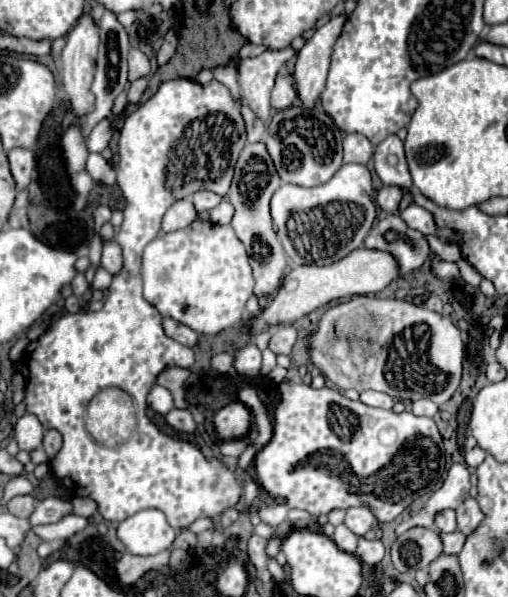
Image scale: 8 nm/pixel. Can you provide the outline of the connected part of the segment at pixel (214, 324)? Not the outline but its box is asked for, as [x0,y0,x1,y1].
[141,218,253,334]

